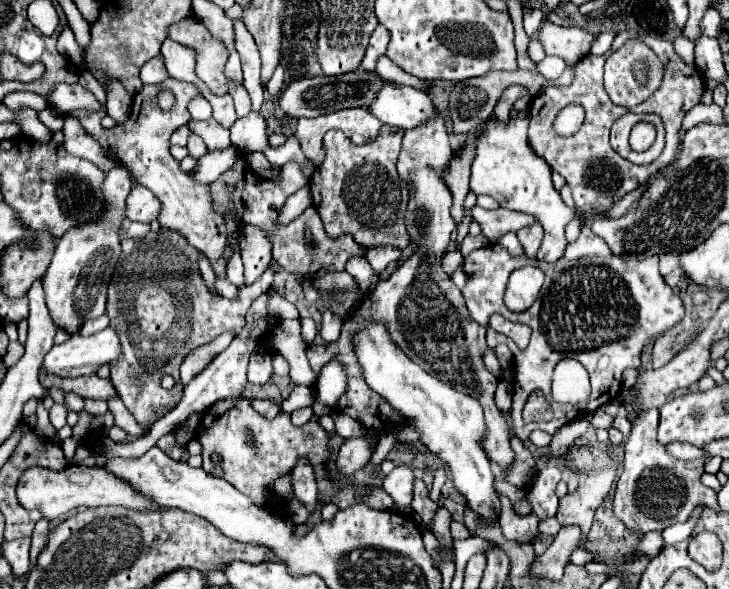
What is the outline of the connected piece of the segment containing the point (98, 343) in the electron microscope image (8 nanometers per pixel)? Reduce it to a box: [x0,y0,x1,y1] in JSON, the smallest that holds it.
[42,327,122,377]

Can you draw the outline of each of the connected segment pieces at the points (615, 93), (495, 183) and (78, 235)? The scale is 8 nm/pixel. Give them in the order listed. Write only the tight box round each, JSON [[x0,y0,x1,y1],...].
[[604,39,664,109],[470,110,576,263],[42,169,132,335]]

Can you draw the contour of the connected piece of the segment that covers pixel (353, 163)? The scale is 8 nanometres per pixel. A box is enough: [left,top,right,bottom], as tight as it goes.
[310,125,410,249]

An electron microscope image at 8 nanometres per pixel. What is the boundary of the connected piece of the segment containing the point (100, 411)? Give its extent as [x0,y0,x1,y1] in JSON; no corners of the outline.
[84,399,108,415]

